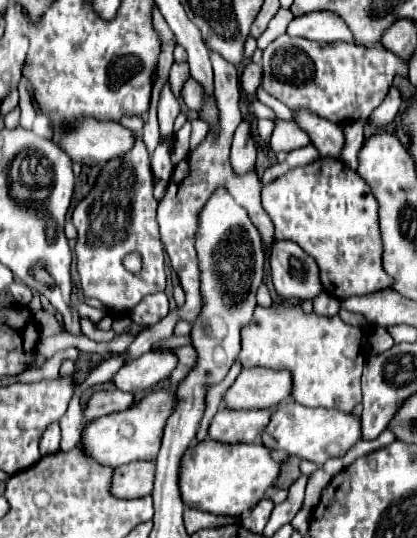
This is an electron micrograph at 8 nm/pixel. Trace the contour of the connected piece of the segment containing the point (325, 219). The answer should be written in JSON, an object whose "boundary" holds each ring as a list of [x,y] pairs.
{"boundary":[[[319,158],[309,166],[295,168],[283,174],[281,178],[263,186],[261,204],[275,226],[275,240],[293,240],[309,256],[315,258],[327,294],[343,300],[349,296],[371,294],[391,286],[391,278],[385,274],[381,264],[383,242],[379,236],[379,216],[377,216],[379,206],[365,180],[355,170],[351,170],[343,160]]]}

